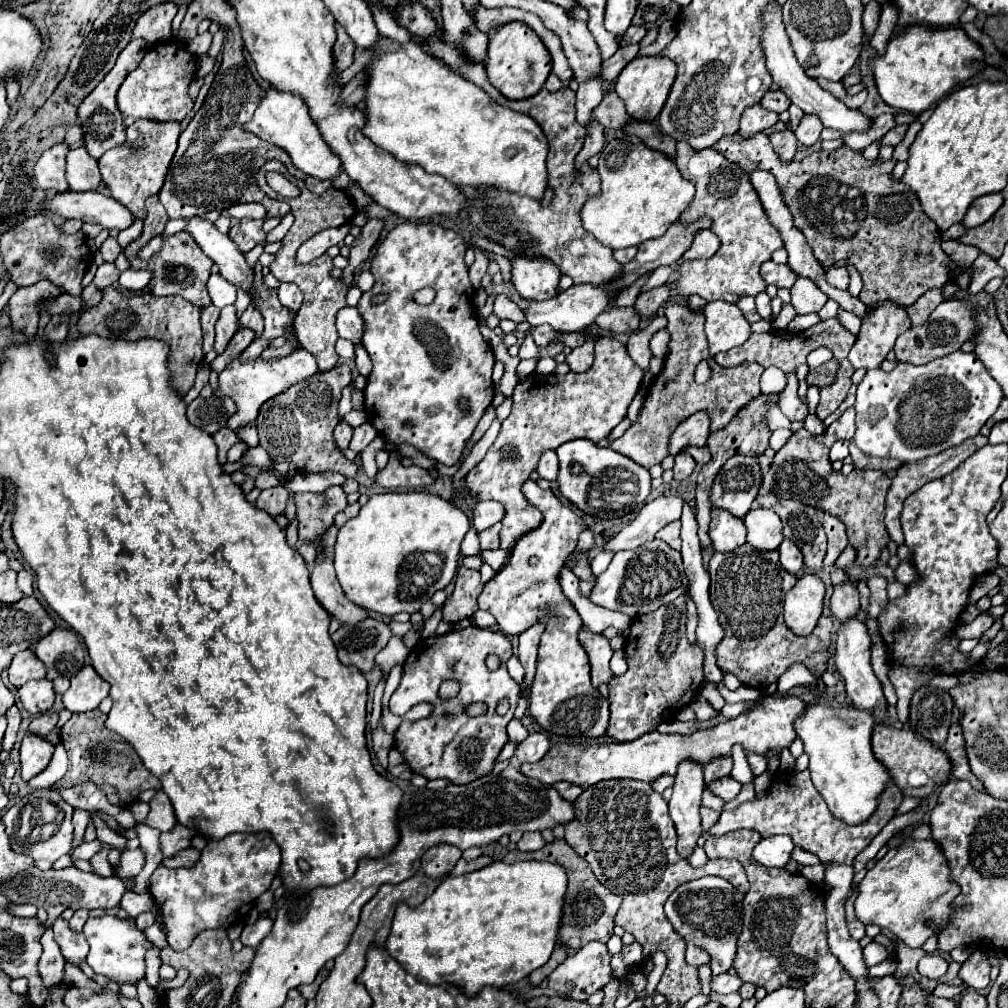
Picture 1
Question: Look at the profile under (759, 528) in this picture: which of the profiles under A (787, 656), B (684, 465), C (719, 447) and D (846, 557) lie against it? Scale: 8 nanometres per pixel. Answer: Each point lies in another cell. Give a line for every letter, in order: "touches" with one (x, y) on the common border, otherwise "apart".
A: touches (760, 549)
B: apart
C: apart
D: apart

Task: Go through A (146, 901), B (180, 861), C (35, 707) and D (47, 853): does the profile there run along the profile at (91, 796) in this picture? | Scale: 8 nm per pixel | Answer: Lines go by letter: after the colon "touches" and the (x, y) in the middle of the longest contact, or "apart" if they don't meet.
A: apart
B: apart
C: apart
D: touches (64, 799)

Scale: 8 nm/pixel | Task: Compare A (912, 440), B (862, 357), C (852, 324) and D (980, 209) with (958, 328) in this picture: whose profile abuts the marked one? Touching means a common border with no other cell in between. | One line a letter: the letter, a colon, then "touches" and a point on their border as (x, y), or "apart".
A: touches (928, 361)
B: touches (900, 335)
C: apart
D: apart

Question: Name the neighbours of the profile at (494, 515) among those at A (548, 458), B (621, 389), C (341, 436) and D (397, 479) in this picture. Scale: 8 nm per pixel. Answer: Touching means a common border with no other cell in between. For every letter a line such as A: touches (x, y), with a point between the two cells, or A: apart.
A: apart
B: touches (495, 501)
C: apart
D: apart

